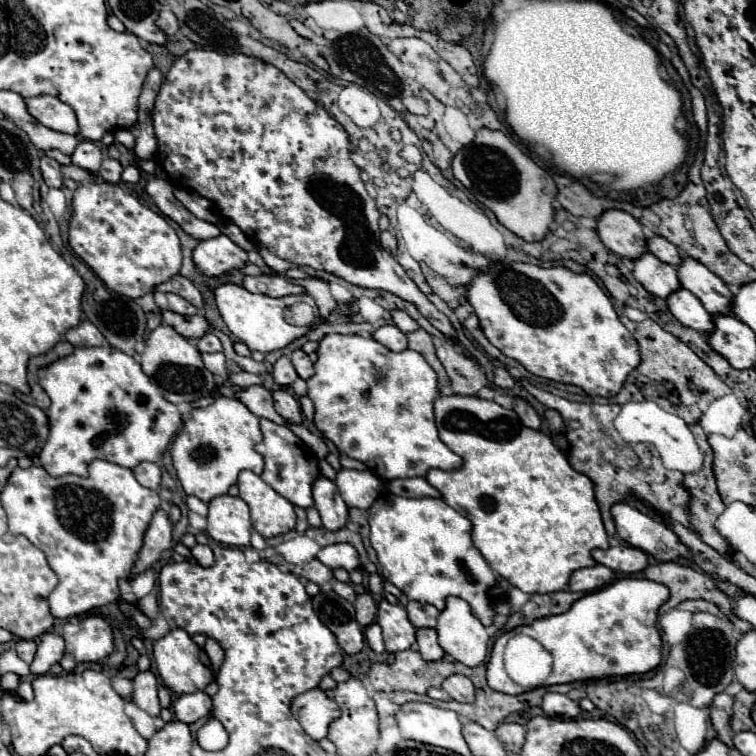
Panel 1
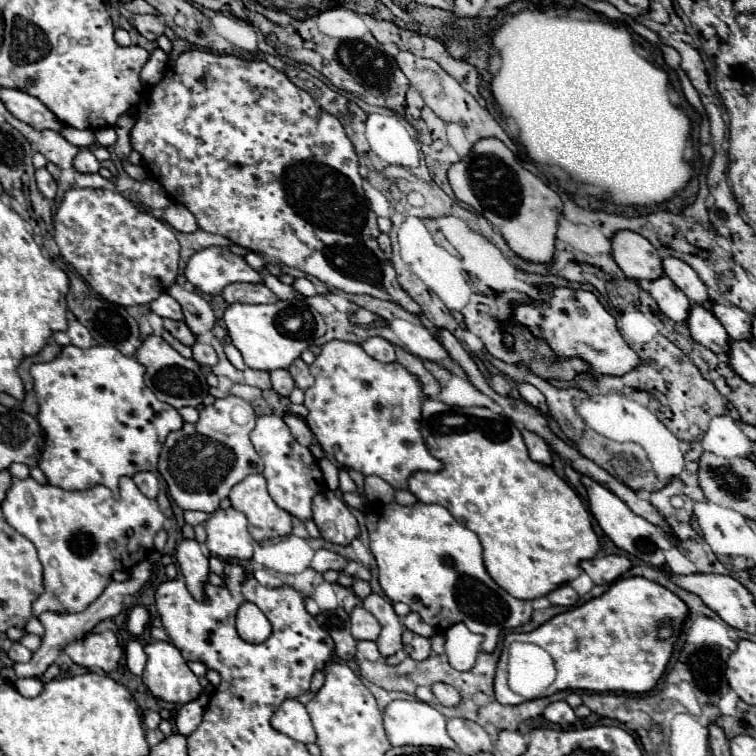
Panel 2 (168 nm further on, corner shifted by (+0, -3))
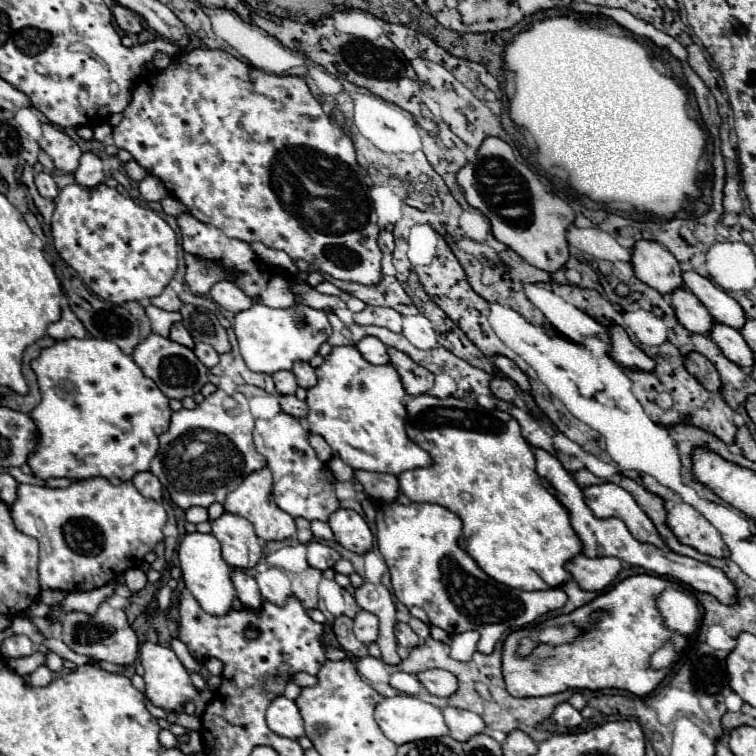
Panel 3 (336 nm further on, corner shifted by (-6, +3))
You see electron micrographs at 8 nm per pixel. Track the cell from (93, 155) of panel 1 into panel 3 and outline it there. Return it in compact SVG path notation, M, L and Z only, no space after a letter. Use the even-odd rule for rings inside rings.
M85 152L75 170L75 182L81 186L87 186L87 188L93 188L93 186L101 184L103 180L105 180L105 174L103 174L101 158L93 152Z

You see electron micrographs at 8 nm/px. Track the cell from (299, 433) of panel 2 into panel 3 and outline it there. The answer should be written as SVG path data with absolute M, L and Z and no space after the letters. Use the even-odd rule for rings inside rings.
M309 434L309 444L313 446L313 450L317 452L317 458L321 458L323 462L327 462L333 454L333 450L329 448L329 444L319 436L319 434Z

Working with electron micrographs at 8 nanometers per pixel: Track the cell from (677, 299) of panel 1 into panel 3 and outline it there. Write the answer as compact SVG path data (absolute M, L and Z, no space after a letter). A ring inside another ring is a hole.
M713 322L709 336L731 362L739 366L753 366L755 354L751 352L739 330L733 330L731 326L725 326L721 322Z

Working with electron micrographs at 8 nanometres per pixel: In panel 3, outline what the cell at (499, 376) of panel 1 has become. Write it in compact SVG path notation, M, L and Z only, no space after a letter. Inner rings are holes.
M495 376L495 378L491 380L491 392L493 392L497 398L507 400L507 402L513 402L513 398L515 398L515 394L517 394L513 382L511 382L509 378L499 378L499 376Z

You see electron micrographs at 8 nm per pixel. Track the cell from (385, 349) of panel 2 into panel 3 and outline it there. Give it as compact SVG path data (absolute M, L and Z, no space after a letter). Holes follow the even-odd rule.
M365 336L361 342L357 342L357 348L367 362L373 362L373 364L387 364L389 362L387 346L375 336Z

